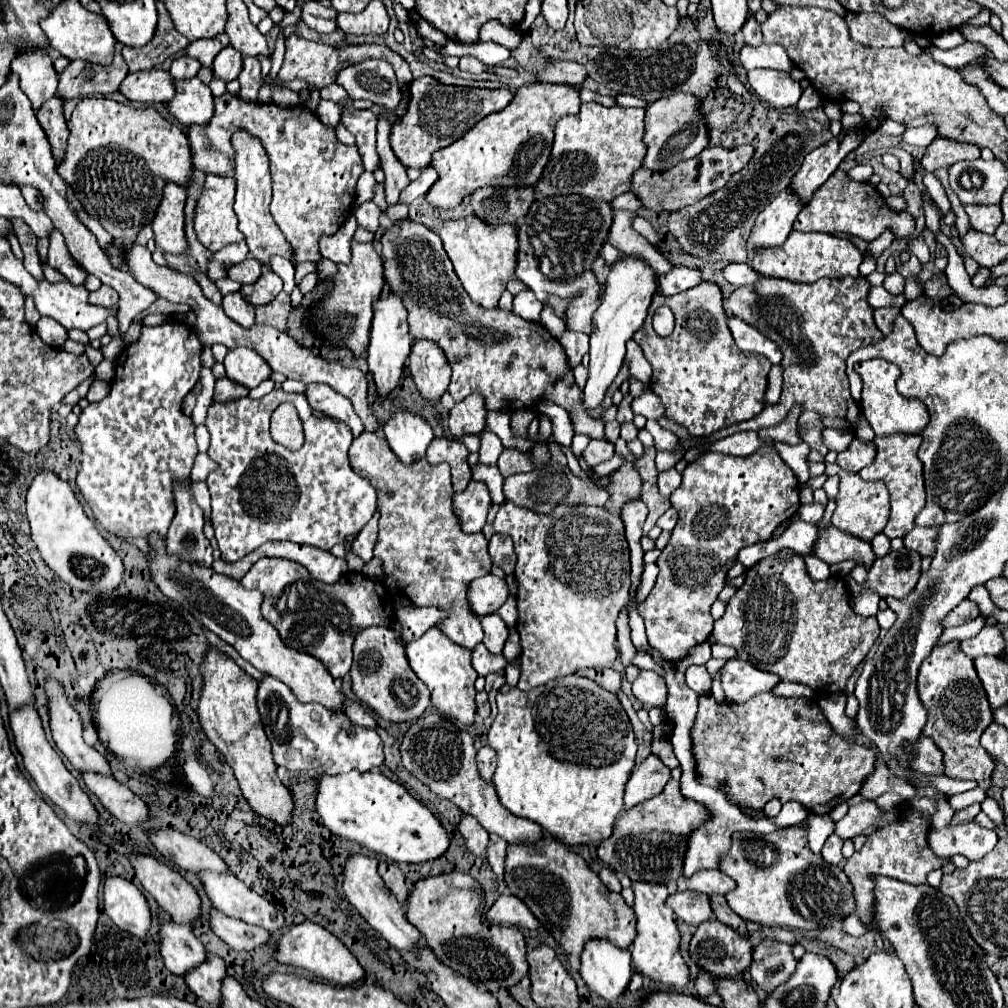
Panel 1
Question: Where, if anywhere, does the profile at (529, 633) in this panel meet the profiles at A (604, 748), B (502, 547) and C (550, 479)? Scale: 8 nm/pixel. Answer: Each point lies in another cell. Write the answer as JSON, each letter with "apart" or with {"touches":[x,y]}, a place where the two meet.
{"A":{"touches":[544,683]},"B":{"touches":[513,547]},"C":{"touches":[553,508]}}

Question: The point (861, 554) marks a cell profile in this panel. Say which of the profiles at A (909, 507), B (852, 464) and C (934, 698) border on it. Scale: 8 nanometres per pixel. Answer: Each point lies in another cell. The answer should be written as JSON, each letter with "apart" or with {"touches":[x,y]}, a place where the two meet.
{"A":"apart","B":"apart","C":"apart"}

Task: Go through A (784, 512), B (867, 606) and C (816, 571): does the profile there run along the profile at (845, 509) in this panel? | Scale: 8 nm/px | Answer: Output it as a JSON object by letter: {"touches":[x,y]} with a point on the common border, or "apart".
{"A":"apart","B":"apart","C":"apart"}

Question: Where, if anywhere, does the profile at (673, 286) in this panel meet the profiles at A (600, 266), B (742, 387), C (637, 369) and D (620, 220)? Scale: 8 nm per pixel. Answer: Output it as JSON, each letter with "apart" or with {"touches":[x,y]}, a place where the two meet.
{"A":"apart","B":{"touches":[680,291]},"C":"apart","D":{"touches":[666,273]}}

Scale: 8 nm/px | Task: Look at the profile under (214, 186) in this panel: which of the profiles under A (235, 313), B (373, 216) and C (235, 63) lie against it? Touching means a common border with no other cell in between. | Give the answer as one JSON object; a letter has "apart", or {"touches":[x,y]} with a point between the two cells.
{"A":"apart","B":"apart","C":"apart"}

